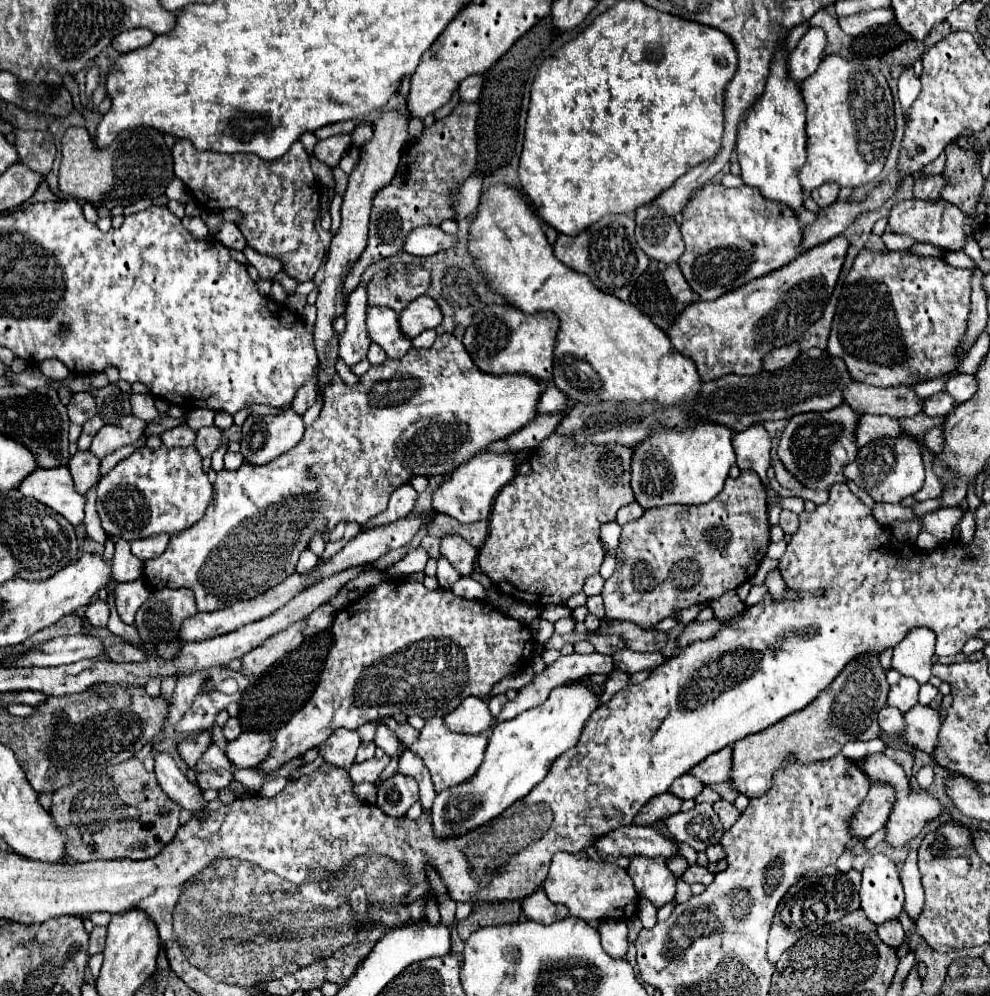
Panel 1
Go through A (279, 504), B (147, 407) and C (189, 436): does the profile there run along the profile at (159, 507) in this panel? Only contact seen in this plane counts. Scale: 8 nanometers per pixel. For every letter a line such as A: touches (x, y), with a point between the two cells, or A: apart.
A: touches (201, 517)
B: apart
C: touches (178, 446)

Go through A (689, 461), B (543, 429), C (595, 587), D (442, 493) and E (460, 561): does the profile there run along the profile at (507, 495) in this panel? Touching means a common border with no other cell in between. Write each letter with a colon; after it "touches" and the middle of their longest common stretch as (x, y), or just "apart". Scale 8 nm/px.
A: touches (631, 475)
B: touches (543, 441)
C: touches (587, 579)
D: touches (498, 494)
E: touches (475, 558)

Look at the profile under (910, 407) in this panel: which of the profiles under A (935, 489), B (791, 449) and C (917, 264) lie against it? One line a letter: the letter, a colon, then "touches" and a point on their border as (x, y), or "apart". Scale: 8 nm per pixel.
A: apart
B: touches (853, 407)
C: touches (882, 388)

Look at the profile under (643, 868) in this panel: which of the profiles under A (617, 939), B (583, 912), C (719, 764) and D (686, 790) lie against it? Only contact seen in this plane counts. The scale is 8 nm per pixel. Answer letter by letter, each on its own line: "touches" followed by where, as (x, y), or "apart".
A: apart
B: touches (633, 883)
C: apart
D: apart

